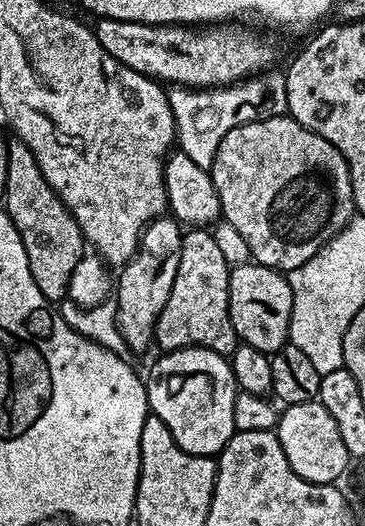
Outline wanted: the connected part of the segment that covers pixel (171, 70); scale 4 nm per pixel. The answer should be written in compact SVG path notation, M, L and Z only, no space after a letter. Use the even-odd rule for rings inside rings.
M99 19L96 24L93 30L105 53L117 57L121 65L129 65L129 69L147 75L163 85L192 89L229 87L232 83L241 83L268 70L274 64L271 63L275 59L274 49L265 40L258 39L253 32L246 31L243 28L246 26L243 25L152 25L116 19Z

